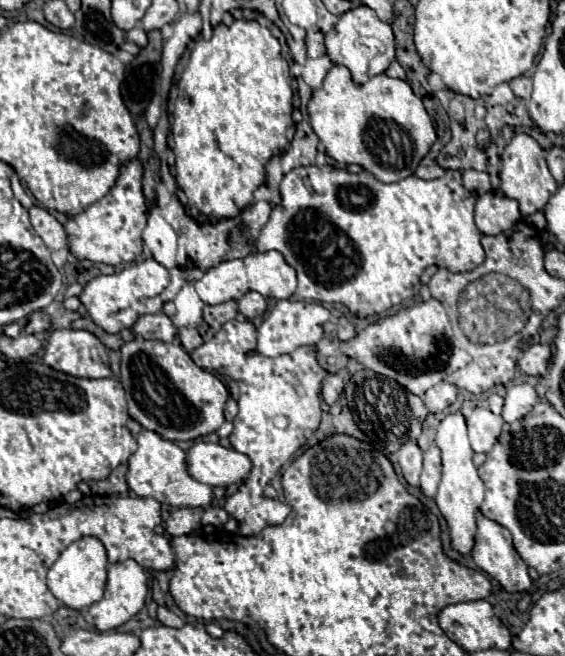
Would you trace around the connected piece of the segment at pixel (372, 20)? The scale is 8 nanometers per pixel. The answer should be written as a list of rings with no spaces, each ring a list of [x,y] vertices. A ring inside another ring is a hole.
[[[358,6],[354,10],[348,10],[340,16],[338,24],[326,34],[326,48],[328,48],[328,56],[332,58],[334,64],[342,64],[352,72],[352,78],[356,84],[364,84],[370,76],[368,76],[368,68],[370,68],[370,60],[382,52],[384,62],[392,62],[394,60],[394,34],[392,34],[392,26],[382,22],[376,12],[372,8],[366,6]]]

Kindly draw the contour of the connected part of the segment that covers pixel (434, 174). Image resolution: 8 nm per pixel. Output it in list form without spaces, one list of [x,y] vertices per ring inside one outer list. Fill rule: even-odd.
[[[424,156],[422,158],[422,164],[416,168],[414,172],[418,178],[424,178],[424,180],[434,180],[434,178],[440,178],[444,174],[444,168],[440,168],[432,156]]]

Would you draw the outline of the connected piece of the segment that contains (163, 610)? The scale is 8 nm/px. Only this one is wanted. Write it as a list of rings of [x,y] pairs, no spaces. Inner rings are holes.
[[[160,606],[160,608],[158,608],[156,618],[158,618],[164,626],[170,626],[170,628],[182,628],[182,626],[184,626],[184,622],[182,622],[174,612],[170,612],[166,606]]]

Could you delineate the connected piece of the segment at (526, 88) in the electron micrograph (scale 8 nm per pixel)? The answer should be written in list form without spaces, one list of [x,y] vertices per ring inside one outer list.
[[[518,76],[510,82],[510,88],[512,92],[518,96],[518,98],[524,98],[528,100],[530,98],[530,88],[532,88],[532,80],[528,76]]]

